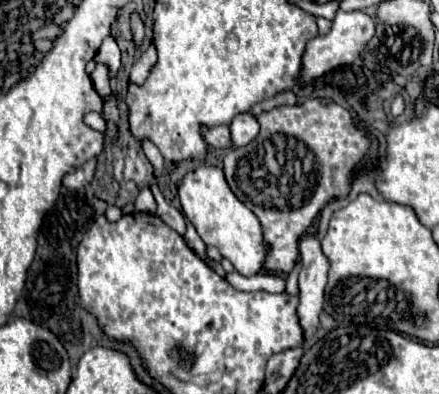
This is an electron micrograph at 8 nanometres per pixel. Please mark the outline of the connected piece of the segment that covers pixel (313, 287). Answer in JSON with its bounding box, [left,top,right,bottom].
[297,236,329,338]

